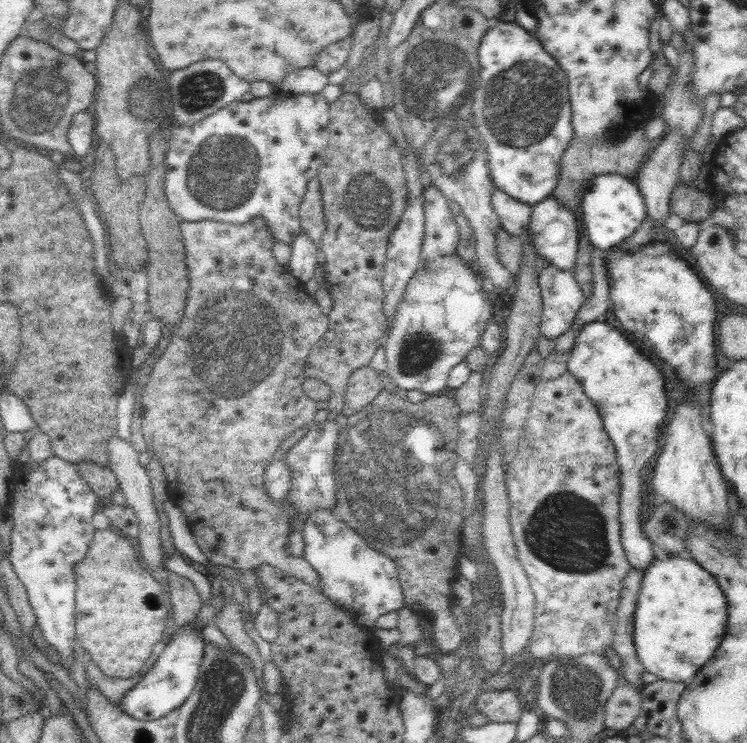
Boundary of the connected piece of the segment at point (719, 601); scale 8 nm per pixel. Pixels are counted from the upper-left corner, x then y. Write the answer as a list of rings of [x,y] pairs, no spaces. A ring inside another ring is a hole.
[[[690,556],[654,559],[643,574],[634,613],[634,646],[643,670],[662,680],[692,682],[726,634],[727,608],[716,577]]]

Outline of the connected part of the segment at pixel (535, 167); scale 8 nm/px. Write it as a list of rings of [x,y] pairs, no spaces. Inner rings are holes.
[[[494,21],[487,31],[479,46],[480,80],[473,92],[472,114],[480,138],[486,142],[489,173],[497,186],[491,201],[501,228],[510,235],[523,237],[530,225],[533,205],[553,194],[563,152],[574,136],[569,82],[559,62],[522,26],[510,21]]]

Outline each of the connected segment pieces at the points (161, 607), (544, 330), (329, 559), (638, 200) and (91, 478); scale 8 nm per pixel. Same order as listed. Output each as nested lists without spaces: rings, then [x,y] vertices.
[[[96,527],[87,555],[75,566],[76,636],[108,677],[138,675],[152,646],[165,637],[170,597],[167,588],[142,568],[141,561],[121,532]]]
[[[549,265],[548,268],[544,268],[542,273],[538,275],[537,281],[543,304],[539,331],[541,337],[556,340],[573,325],[577,312],[585,303],[584,294],[578,285],[574,272],[560,270],[556,266]]]
[[[316,509],[307,518],[302,528],[303,557],[318,572],[322,594],[325,594],[334,604],[346,610],[353,610],[355,619],[361,628],[375,630],[376,621],[380,616],[405,606],[396,563],[388,555],[372,548],[363,536],[335,515],[334,510]]]
[[[618,173],[595,176],[585,188],[581,209],[590,243],[600,253],[632,237],[647,217],[644,197],[634,179]]]
[[[80,461],[77,462],[77,471],[100,499],[110,498],[112,492],[121,491],[118,479],[110,467],[96,465],[92,461]]]

